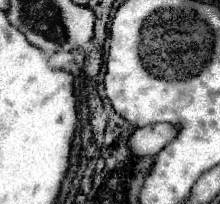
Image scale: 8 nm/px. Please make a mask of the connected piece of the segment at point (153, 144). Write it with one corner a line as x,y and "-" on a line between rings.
150,124
138,128
130,136
130,148
134,156
156,156
166,144
170,144
178,134
176,124

